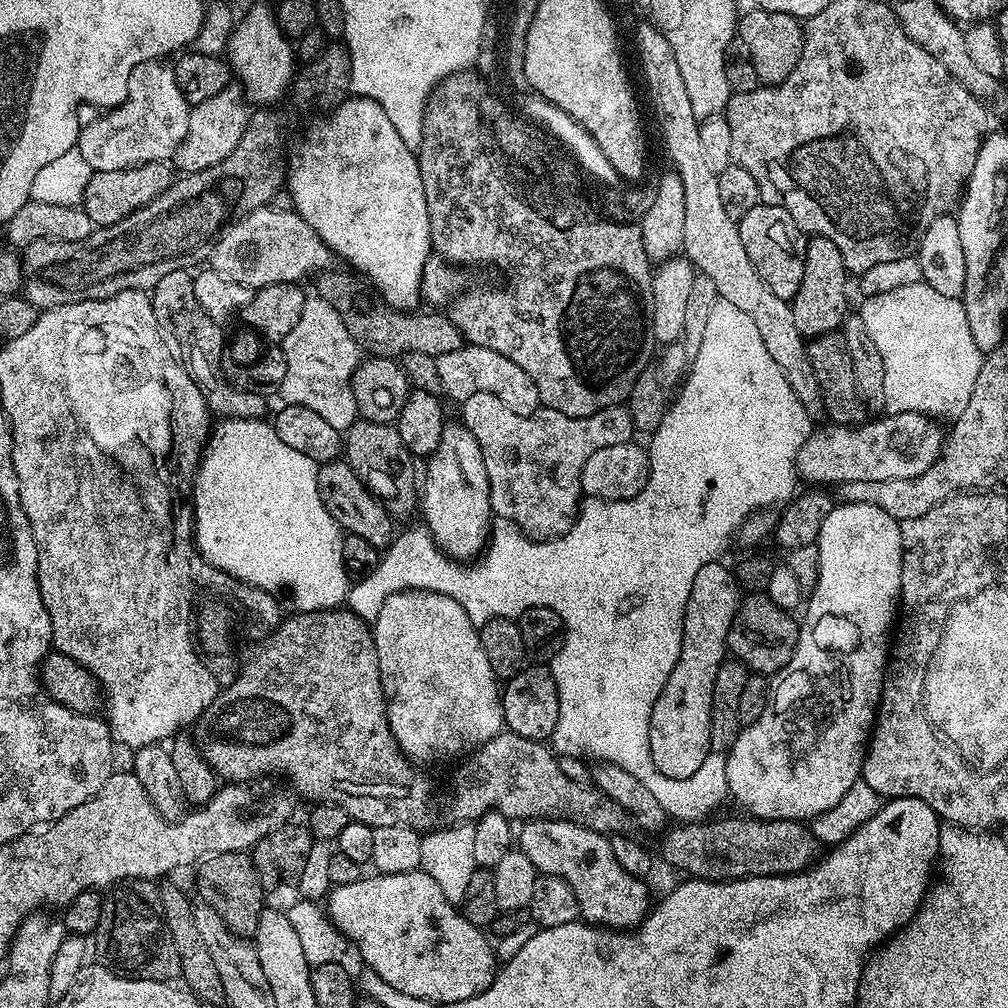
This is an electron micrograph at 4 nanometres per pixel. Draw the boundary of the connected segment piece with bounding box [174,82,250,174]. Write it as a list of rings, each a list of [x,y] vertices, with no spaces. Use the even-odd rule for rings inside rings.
[[[236,82],[226,85],[221,92],[214,94],[214,98],[206,98],[206,102],[191,105],[191,109],[190,130],[174,157],[175,167],[184,174],[206,170],[222,162],[222,158],[226,158],[226,154],[238,146],[250,115],[250,104],[244,89]]]

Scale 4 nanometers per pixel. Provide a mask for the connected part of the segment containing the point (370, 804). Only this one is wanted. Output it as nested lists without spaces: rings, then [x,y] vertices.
[[[325,610],[323,612],[296,612],[295,614],[292,614],[292,617],[290,617],[289,620],[288,617],[281,619],[280,623],[275,625],[273,632],[276,633],[274,633],[273,636],[266,637],[264,645],[253,654],[252,661],[250,661],[248,665],[245,663],[243,667],[241,667],[237,674],[236,681],[232,685],[225,687],[223,691],[217,695],[216,701],[212,703],[203,714],[201,714],[199,720],[197,720],[194,725],[194,736],[199,743],[200,753],[204,755],[208,765],[215,770],[217,777],[223,778],[228,782],[251,782],[257,778],[264,778],[269,774],[272,774],[268,772],[285,772],[286,775],[292,776],[293,786],[296,787],[302,795],[320,795],[319,799],[321,801],[331,802],[338,806],[342,806],[348,812],[351,819],[362,822],[363,824],[368,824],[372,828],[381,828],[382,826],[402,826],[403,824],[407,824],[409,828],[415,828],[417,830],[435,829],[438,823],[436,823],[436,800],[432,797],[432,784],[426,777],[416,776],[412,768],[414,766],[409,762],[409,759],[404,756],[402,751],[400,751],[400,748],[397,746],[395,734],[390,730],[390,726],[388,725],[388,705],[386,703],[384,687],[380,681],[380,666],[378,664],[378,654],[376,653],[376,647],[374,646],[371,627],[369,627],[361,616],[355,616],[350,610]]]

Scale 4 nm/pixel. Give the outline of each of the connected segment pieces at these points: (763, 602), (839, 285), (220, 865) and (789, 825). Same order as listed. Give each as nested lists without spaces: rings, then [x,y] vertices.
[[[748,594],[741,599],[740,607],[736,609],[736,617],[728,631],[728,648],[735,659],[748,667],[749,673],[772,678],[790,662],[800,641],[800,630],[801,625],[798,623],[797,617],[778,607],[766,594]]]
[[[812,236],[806,246],[806,270],[802,270],[802,286],[790,302],[794,310],[794,322],[805,338],[825,336],[837,331],[849,315],[848,279],[850,273],[842,262],[842,250],[825,236]]]
[[[227,852],[206,856],[199,861],[196,870],[196,888],[200,891],[200,898],[218,910],[220,917],[237,936],[255,937],[260,916],[266,907],[266,890],[260,885],[251,855],[248,852]]]
[[[709,818],[703,822],[680,822],[675,826],[669,827],[663,833],[664,841],[661,842],[660,848],[664,851],[664,860],[668,864],[673,864],[676,868],[688,872],[689,877],[699,878],[702,880],[741,880],[742,878],[750,878],[751,876],[789,876],[794,872],[803,872],[804,869],[812,867],[821,855],[821,841],[813,836],[811,827],[805,826],[798,820],[757,820],[755,818],[744,818],[748,820],[716,820],[717,818]]]

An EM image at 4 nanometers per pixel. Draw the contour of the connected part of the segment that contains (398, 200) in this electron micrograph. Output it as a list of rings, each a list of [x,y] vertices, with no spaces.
[[[353,95],[317,120],[308,132],[308,140],[293,152],[291,149],[286,160],[286,192],[292,195],[291,207],[339,259],[341,256],[351,269],[370,281],[386,303],[415,309],[422,300],[424,267],[434,252],[417,153],[402,142],[386,110],[365,96]]]

